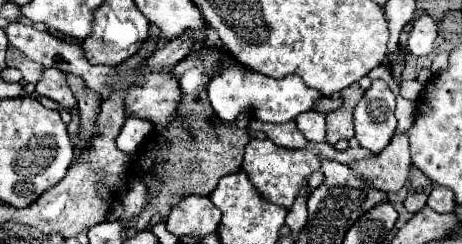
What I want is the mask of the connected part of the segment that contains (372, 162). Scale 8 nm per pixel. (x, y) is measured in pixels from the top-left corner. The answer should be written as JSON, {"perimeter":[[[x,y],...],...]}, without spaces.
{"perimeter":[[[394,135],[384,151],[350,163],[358,179],[384,193],[398,193],[408,181],[410,167],[412,157],[406,135]]]}

